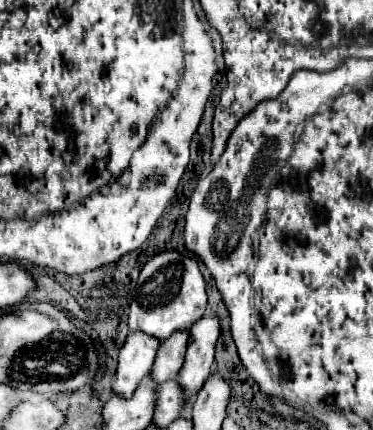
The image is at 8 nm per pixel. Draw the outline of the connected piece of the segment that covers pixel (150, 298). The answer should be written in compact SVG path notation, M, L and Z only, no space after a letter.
M174 250L152 256L140 270L136 282L136 296L130 304L128 328L130 332L144 332L158 338L160 342L170 338L174 332L190 330L206 312L206 282L200 274L198 262L186 254Z

